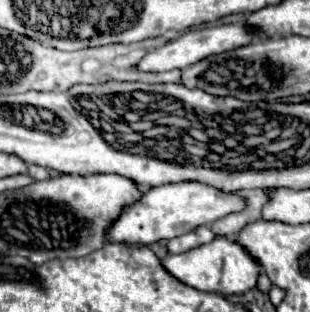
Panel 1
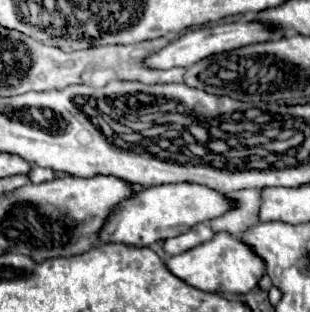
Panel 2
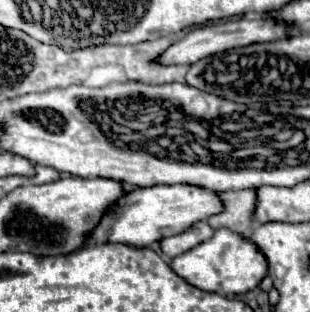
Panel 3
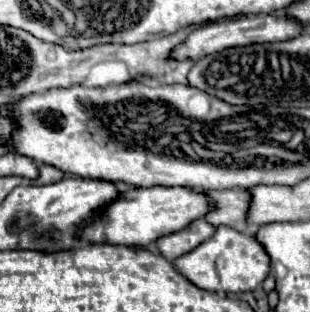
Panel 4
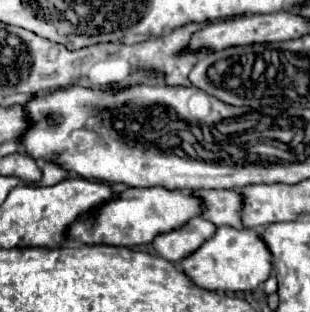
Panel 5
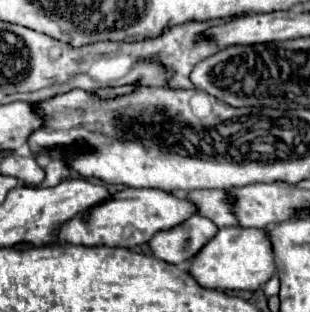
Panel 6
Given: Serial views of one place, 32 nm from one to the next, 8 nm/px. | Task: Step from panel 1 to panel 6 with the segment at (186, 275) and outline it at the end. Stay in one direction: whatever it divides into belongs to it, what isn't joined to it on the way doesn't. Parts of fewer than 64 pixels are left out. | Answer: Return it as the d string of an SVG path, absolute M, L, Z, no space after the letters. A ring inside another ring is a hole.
M220 228L218 234L190 262L188 272L202 288L212 290L258 290L274 274L274 252L264 230Z

